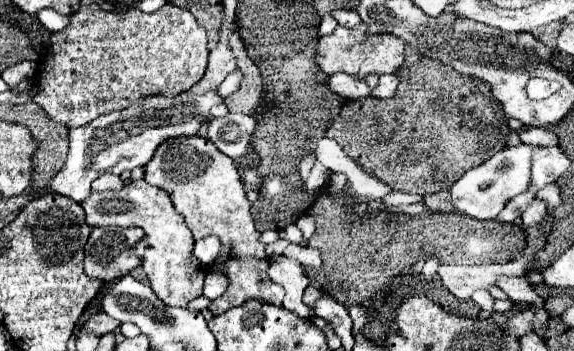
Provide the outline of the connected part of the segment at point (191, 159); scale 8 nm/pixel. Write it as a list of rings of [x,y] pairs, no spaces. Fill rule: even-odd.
[[[201,136],[165,140],[155,150],[153,160],[147,162],[143,178],[169,192],[175,210],[185,218],[185,224],[195,240],[205,236],[217,236],[221,240],[221,254],[217,264],[211,268],[229,276],[229,288],[221,298],[211,302],[209,310],[213,314],[223,314],[227,308],[241,306],[249,298],[263,298],[275,306],[281,304],[283,288],[267,276],[269,258],[265,254],[265,244],[259,242],[259,232],[255,230],[251,218],[251,204],[229,156],[219,152],[211,140]]]

